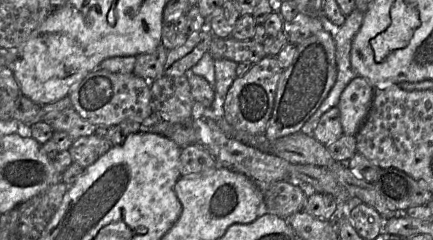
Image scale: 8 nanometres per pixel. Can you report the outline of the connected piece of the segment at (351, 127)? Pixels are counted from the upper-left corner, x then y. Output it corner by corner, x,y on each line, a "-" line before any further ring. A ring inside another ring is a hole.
357,75
343,90
338,108
343,133
355,136
364,123
372,105
376,88

